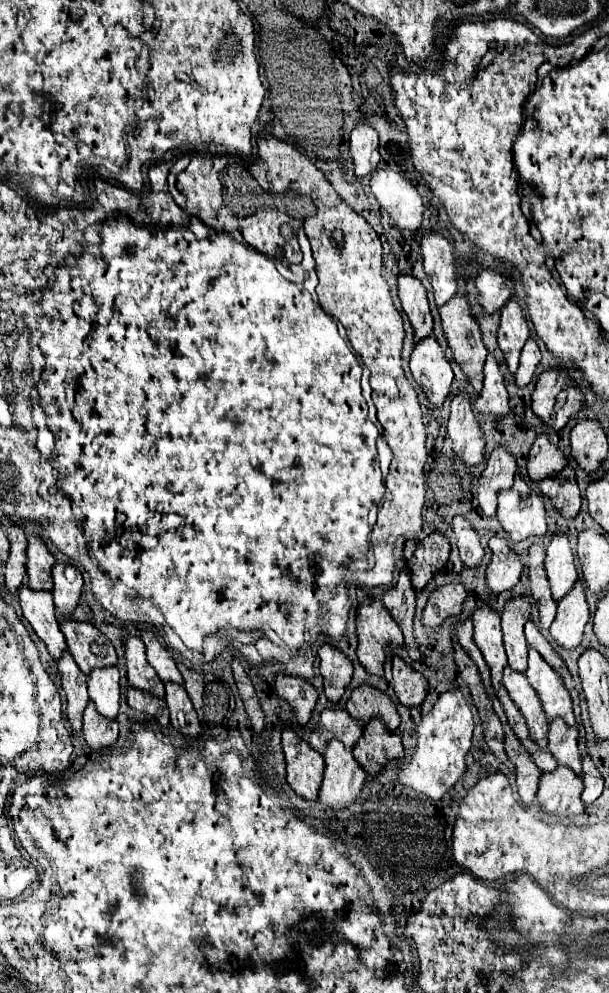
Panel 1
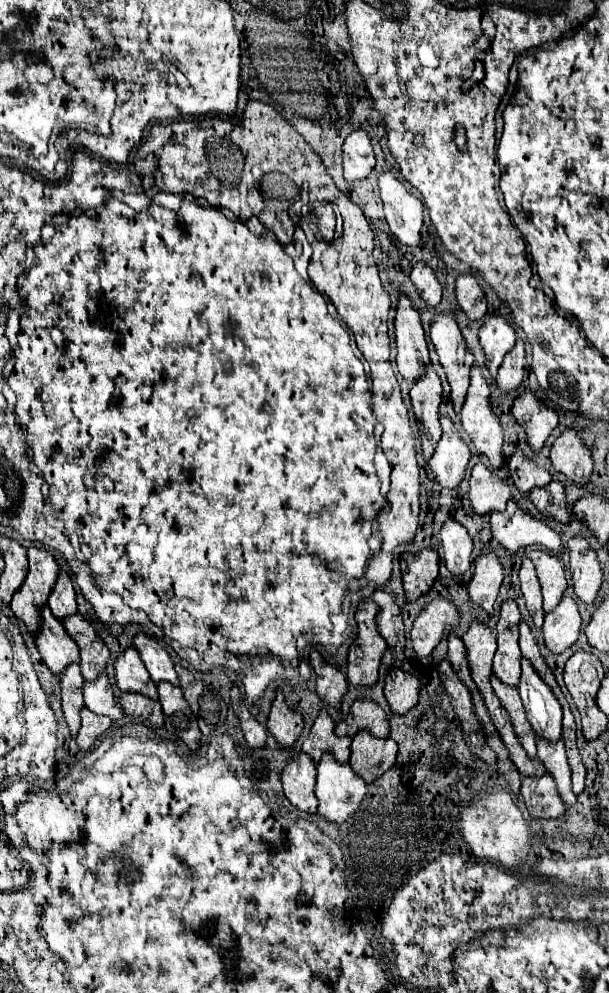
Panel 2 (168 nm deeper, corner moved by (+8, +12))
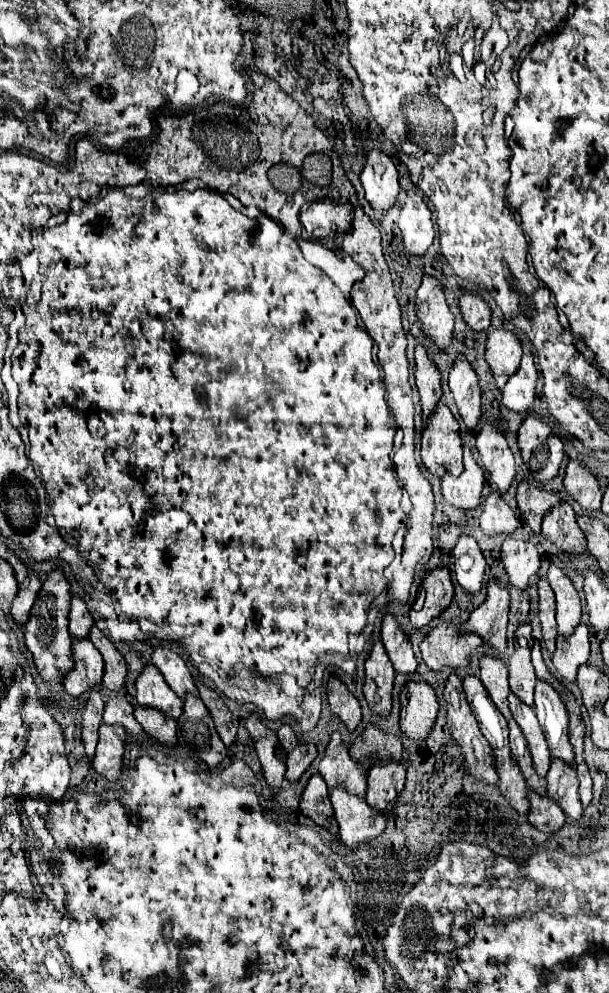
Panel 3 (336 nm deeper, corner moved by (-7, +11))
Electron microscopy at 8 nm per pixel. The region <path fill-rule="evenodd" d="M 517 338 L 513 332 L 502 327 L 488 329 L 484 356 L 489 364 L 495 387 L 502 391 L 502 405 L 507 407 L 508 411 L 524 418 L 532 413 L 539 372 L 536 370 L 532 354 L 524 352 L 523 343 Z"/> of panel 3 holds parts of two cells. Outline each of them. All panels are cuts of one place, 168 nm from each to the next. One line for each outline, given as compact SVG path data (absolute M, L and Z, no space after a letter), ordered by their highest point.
M502 327L488 329L484 356L497 390L502 391L507 380L519 369L525 352L523 343L517 338L513 332Z
M525 352L522 355L519 369L503 386L502 405L516 415L522 415L523 418L532 413L538 375L532 354Z

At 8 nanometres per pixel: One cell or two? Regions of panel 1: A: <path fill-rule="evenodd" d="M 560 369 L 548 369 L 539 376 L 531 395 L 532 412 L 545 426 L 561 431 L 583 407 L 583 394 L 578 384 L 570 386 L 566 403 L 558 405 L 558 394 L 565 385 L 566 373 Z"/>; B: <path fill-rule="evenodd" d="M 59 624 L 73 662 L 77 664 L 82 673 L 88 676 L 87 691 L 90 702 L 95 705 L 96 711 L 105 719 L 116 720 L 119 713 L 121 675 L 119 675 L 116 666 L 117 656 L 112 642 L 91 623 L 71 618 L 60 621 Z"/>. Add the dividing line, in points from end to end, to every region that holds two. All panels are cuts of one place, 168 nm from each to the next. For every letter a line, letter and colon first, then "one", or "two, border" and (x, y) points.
A: one
B: two, border (115, 666), (95, 667), (88, 676)

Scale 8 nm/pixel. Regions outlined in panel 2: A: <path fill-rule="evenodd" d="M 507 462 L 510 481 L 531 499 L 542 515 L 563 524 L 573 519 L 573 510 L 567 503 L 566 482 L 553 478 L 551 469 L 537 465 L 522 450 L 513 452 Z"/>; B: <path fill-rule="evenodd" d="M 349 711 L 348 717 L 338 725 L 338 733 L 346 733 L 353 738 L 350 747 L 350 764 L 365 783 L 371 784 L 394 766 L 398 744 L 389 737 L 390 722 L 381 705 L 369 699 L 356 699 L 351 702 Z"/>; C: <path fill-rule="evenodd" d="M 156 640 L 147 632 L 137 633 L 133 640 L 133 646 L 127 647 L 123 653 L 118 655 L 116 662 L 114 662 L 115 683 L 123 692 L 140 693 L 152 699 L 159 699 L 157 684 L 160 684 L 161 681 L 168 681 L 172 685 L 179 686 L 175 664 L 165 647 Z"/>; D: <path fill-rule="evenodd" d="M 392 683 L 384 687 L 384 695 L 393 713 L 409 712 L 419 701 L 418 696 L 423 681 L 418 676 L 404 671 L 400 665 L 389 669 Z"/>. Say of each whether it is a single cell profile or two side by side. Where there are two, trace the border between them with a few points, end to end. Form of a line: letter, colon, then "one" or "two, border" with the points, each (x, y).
A: two, border (553, 478), (544, 486), (534, 486), (527, 494)
B: two, border (388, 736), (378, 737), (368, 730), (361, 729), (352, 737)
C: two, border (133, 646), (148, 676), (156, 684)
D: one

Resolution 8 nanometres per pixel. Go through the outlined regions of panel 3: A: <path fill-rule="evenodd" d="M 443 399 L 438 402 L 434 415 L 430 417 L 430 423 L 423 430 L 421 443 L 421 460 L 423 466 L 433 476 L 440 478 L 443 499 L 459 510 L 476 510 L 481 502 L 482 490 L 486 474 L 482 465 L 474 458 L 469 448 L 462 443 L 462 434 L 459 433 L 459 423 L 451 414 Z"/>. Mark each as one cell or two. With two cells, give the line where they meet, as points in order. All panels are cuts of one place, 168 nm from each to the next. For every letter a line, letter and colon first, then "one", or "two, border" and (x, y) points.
A: two, border (464, 447), (461, 459), (463, 464), (462, 472), (455, 476), (446, 474), (441, 479)

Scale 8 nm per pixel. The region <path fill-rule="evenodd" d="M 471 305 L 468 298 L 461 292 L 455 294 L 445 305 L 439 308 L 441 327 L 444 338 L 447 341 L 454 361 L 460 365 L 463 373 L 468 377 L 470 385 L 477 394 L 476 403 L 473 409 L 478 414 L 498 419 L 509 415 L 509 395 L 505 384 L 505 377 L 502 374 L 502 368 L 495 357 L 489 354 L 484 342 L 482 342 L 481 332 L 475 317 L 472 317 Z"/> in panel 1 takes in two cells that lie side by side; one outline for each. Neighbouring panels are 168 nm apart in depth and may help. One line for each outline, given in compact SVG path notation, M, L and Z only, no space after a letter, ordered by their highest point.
M459 292L439 308L439 315L444 338L452 350L454 361L460 365L460 369L468 377L469 384L472 385L474 392L479 394L483 388L483 367L489 351L487 351L484 342L482 342L478 323L475 317L472 317L470 309L471 305L468 302L468 298Z
M488 354L483 367L483 388L477 394L473 409L478 414L498 419L509 415L509 395L502 368L495 357Z

